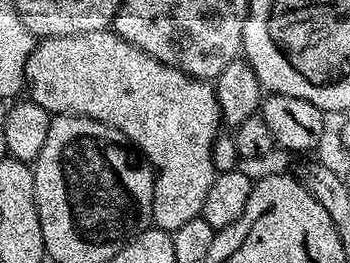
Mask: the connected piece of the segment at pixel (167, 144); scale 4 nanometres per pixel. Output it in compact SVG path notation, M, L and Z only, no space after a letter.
M106 30L104 32L75 34L74 36L50 36L42 39L40 43L34 47L32 54L27 58L27 66L25 67L25 88L27 89L28 99L34 100L39 106L43 106L43 110L47 110L50 114L86 116L92 120L99 121L101 124L111 126L115 130L119 130L129 139L129 143L133 145L134 149L140 152L141 155L149 161L155 173L153 182L152 223L156 225L156 227L162 228L164 232L171 234L175 230L179 230L179 226L184 226L187 222L191 222L191 218L200 216L203 210L203 202L207 198L207 190L211 190L211 182L215 175L215 167L213 168L213 152L209 147L212 146L213 139L217 136L217 131L222 131L223 128L221 123L221 111L219 110L219 102L217 101L217 89L210 81L196 80L194 76L188 76L185 72L175 70L171 66L167 66L163 62L151 58L151 54L147 54L143 50L131 46L129 42L123 38L119 38L116 32Z

